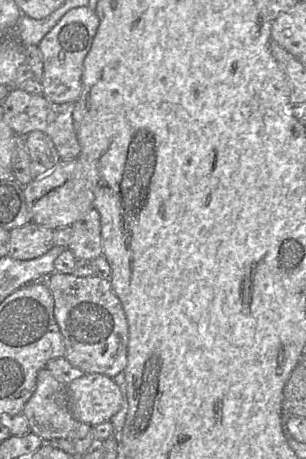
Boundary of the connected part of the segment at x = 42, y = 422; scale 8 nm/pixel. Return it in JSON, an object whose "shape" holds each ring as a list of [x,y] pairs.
{"shape":[[[46,368],[38,372],[35,390],[22,413],[31,432],[44,443],[67,439],[79,422],[70,410],[68,385],[56,379]]]}

